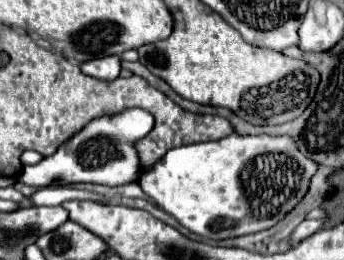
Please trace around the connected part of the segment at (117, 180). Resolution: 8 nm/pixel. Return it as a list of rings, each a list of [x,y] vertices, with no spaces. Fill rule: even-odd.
[[[127,108],[117,114],[103,114],[91,120],[83,130],[71,136],[59,150],[39,164],[25,166],[19,174],[19,182],[43,188],[43,186],[67,186],[77,182],[95,182],[107,186],[121,186],[135,182],[141,176],[141,162],[135,144],[153,130],[153,116],[141,108]]]

